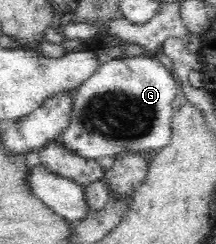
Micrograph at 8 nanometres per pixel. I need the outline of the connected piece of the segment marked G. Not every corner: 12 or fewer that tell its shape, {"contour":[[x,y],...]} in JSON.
{"contour":[[155,53],[77,87],[57,138],[98,159],[170,140],[181,86]]}

